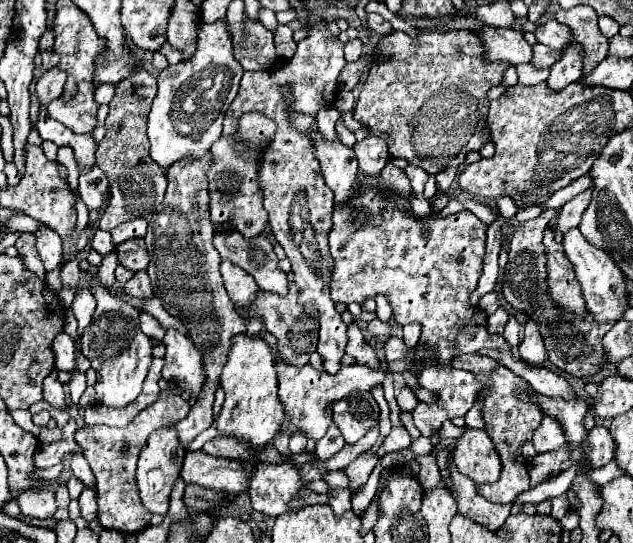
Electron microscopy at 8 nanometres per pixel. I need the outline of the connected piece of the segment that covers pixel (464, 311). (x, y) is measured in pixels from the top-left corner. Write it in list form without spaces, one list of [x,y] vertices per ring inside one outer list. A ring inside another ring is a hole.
[[[360,183],[360,197],[346,203],[346,205],[334,205],[334,215],[332,215],[332,231],[328,235],[330,239],[330,253],[334,259],[334,271],[332,271],[332,281],[330,281],[330,291],[332,291],[332,299],[336,303],[362,303],[366,297],[374,297],[376,293],[384,293],[392,305],[394,311],[394,321],[398,321],[400,325],[408,325],[408,323],[420,323],[422,325],[422,335],[420,335],[420,345],[432,349],[434,359],[428,357],[426,359],[426,367],[420,375],[420,385],[430,389],[430,391],[438,391],[438,403],[434,405],[424,405],[420,403],[414,411],[414,425],[418,427],[418,431],[426,437],[432,437],[432,443],[436,445],[436,433],[440,429],[440,425],[446,419],[454,419],[460,415],[466,415],[472,405],[474,399],[482,387],[482,383],[478,381],[476,375],[472,375],[472,371],[460,371],[452,367],[452,359],[462,355],[462,353],[474,353],[480,351],[484,347],[496,349],[496,351],[508,351],[510,345],[504,339],[504,335],[494,333],[490,335],[488,331],[488,315],[480,309],[480,307],[472,307],[470,305],[470,295],[474,293],[476,285],[478,285],[478,277],[480,277],[480,267],[482,267],[482,255],[484,255],[484,243],[486,243],[486,229],[488,225],[484,225],[474,213],[470,211],[460,211],[454,215],[448,215],[444,219],[432,221],[430,223],[430,231],[428,231],[428,239],[422,235],[424,227],[422,223],[418,223],[414,217],[404,215],[396,209],[396,203],[388,201],[380,189],[370,187],[370,185],[362,185]]]

